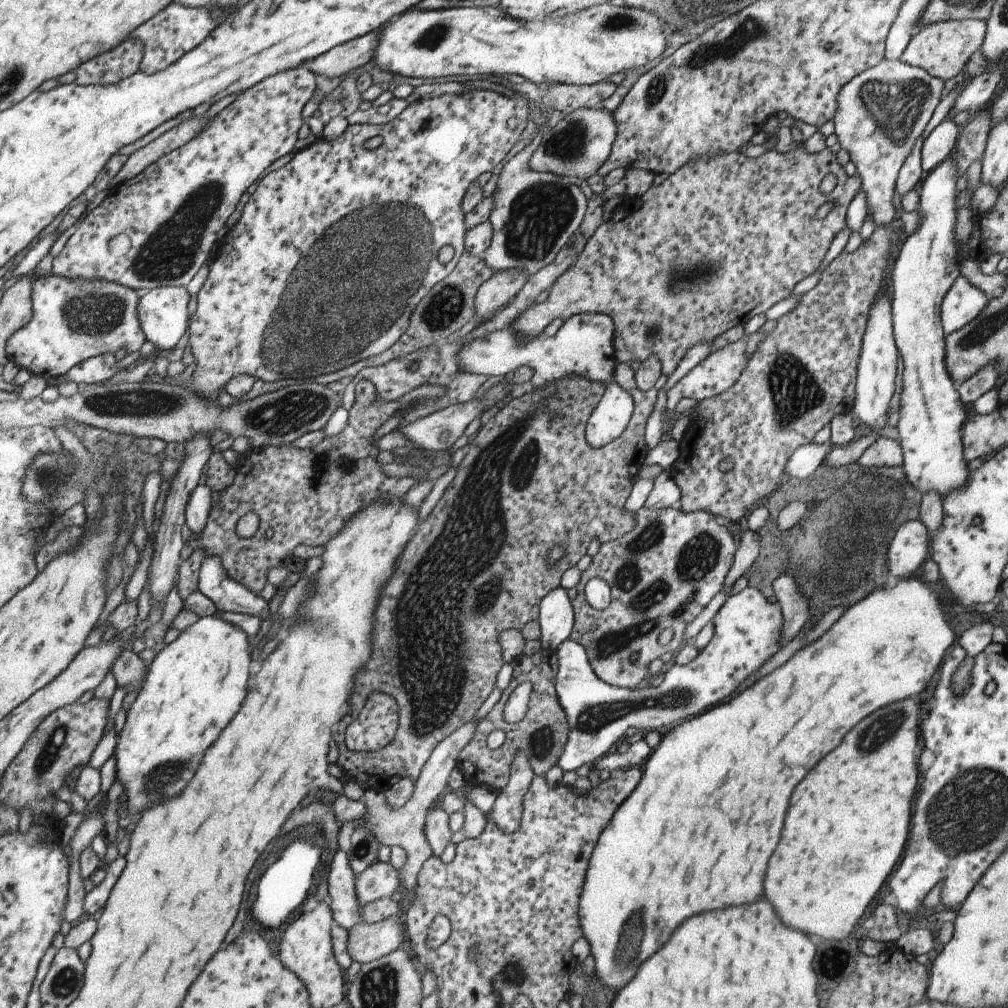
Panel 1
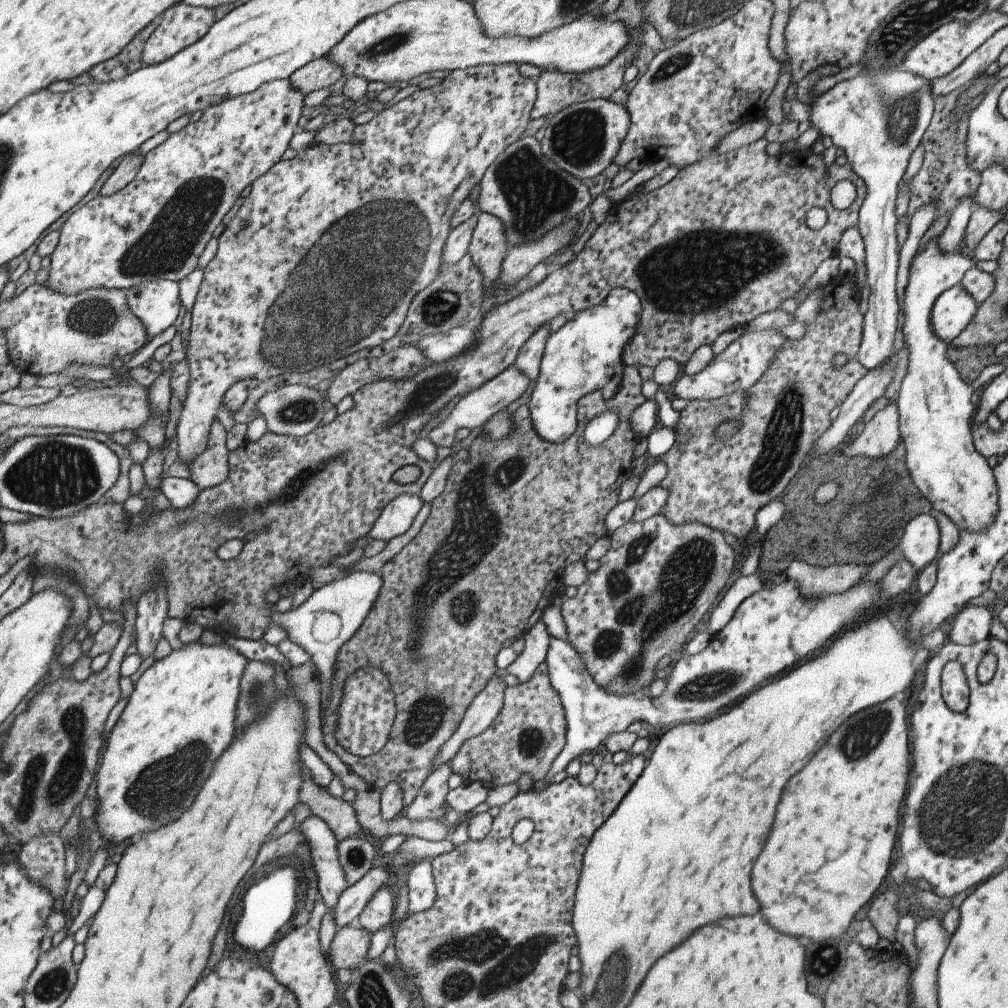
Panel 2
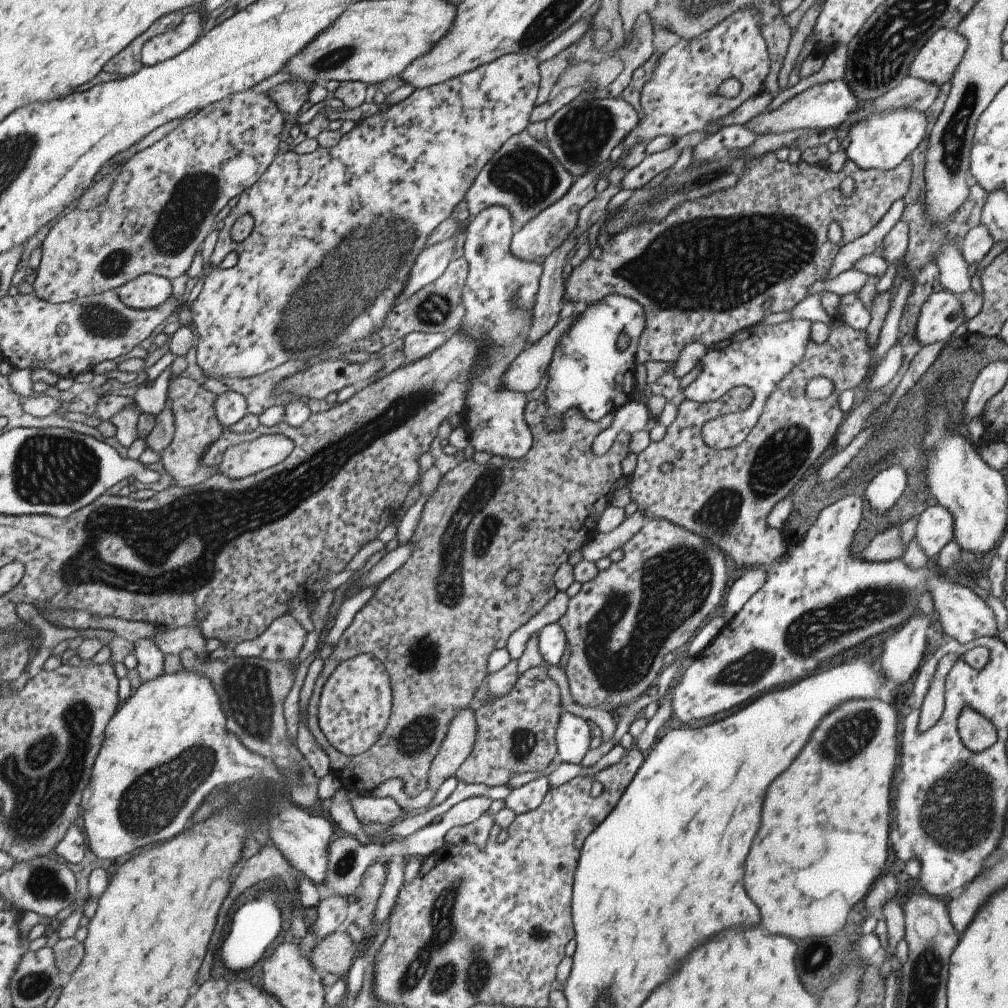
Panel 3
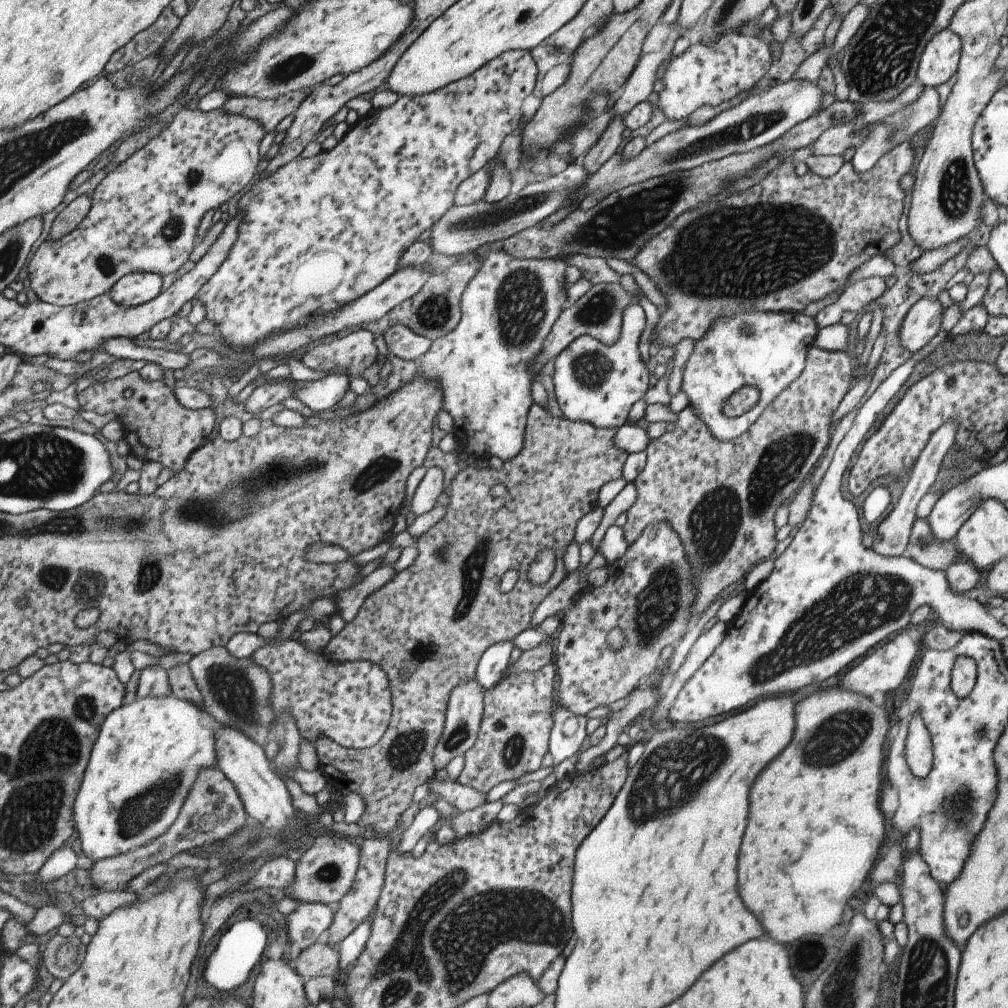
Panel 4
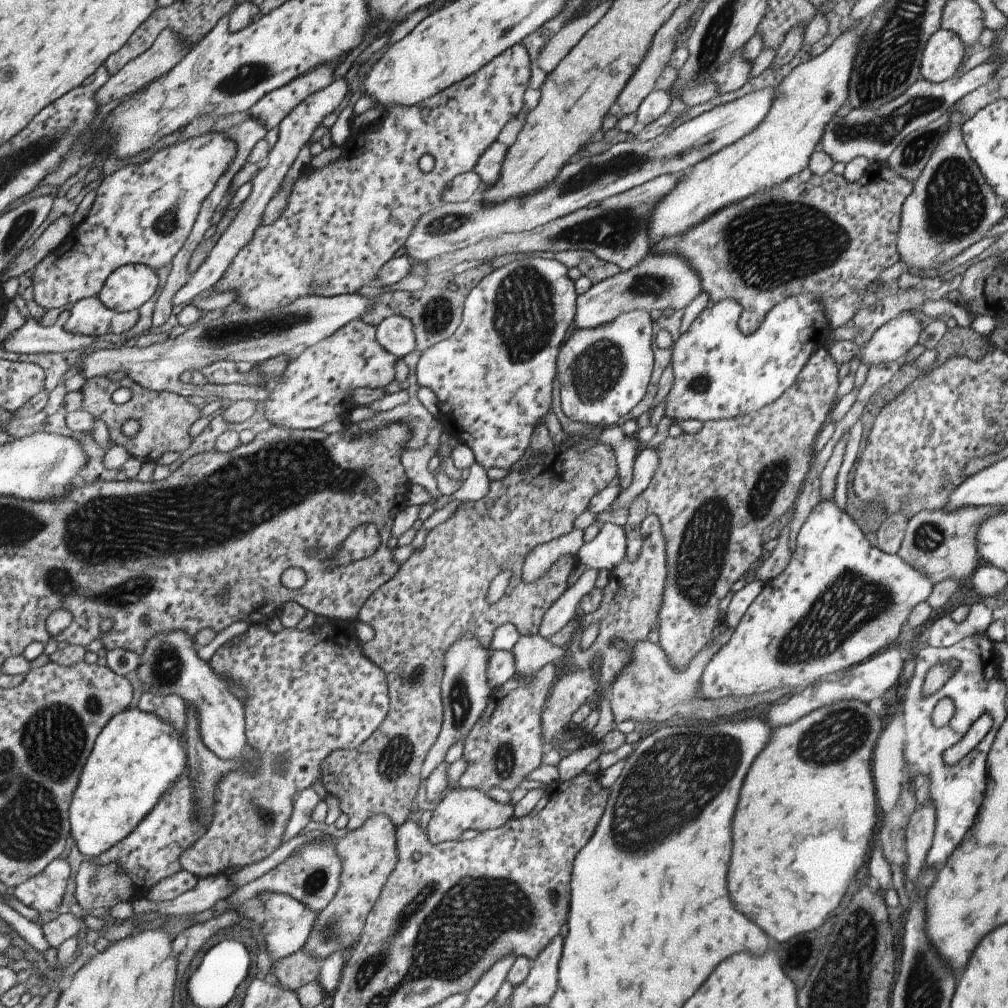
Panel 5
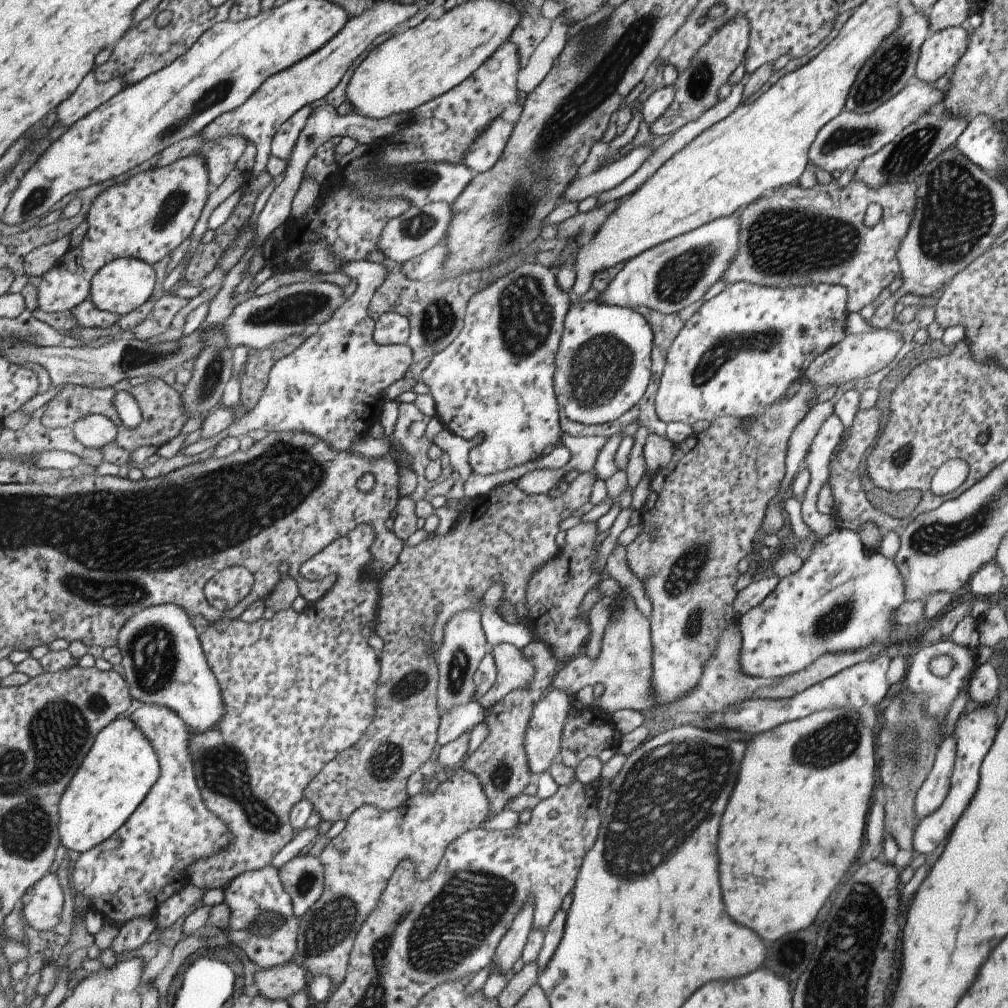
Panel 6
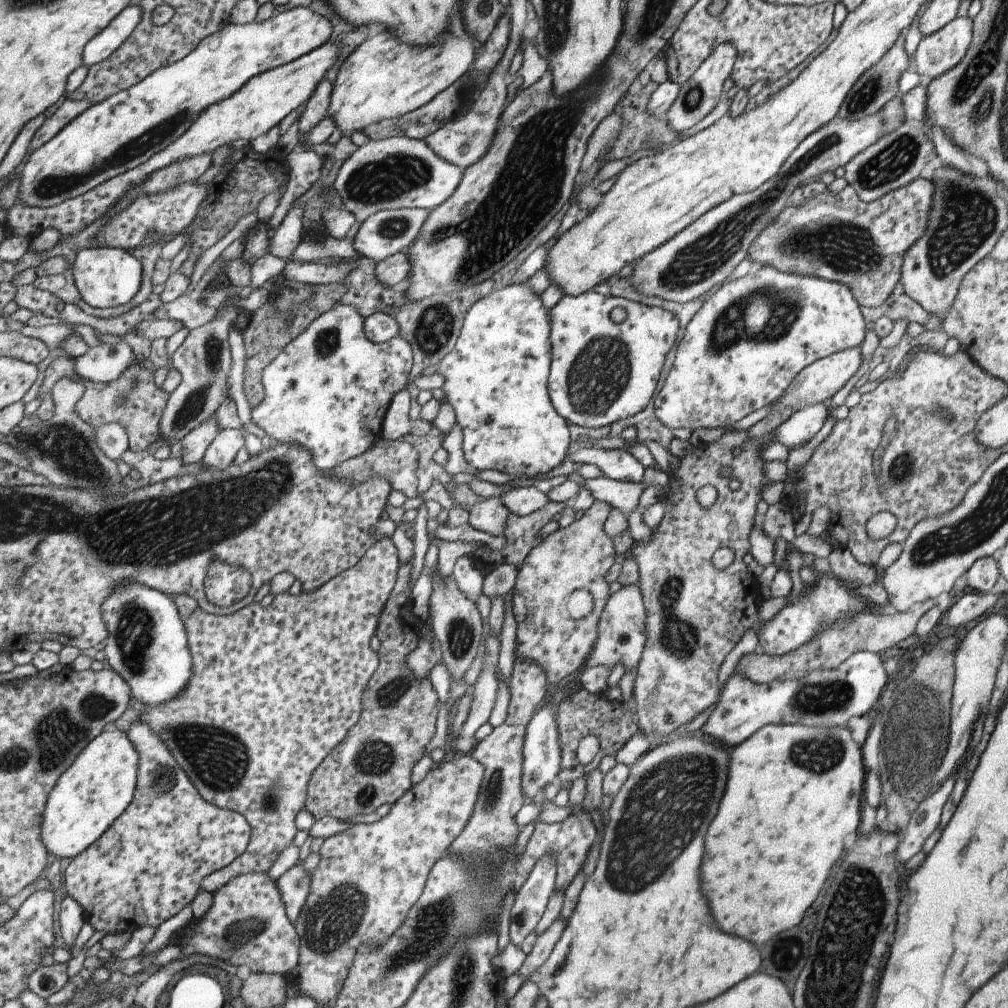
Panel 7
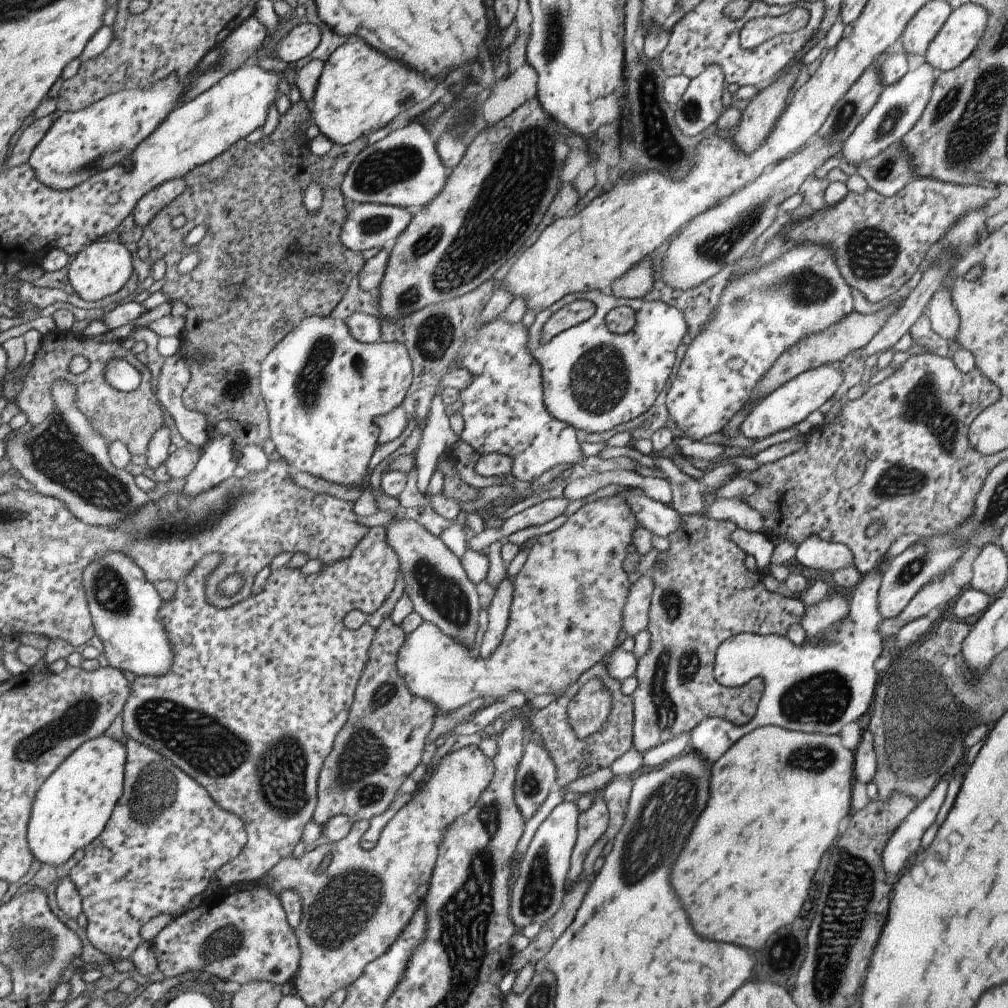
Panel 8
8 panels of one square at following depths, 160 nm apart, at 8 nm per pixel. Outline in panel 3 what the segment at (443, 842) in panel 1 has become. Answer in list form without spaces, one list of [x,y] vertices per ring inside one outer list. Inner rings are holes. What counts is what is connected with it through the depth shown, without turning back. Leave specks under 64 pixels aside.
[[[472,706],[459,709],[453,714],[445,738],[430,762],[427,789],[437,790],[447,778],[454,778],[454,772],[471,752],[477,730]]]

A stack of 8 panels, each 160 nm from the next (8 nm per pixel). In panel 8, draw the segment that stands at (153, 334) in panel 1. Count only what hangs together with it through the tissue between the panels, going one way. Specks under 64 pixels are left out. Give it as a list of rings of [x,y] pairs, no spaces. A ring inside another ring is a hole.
[[[99,241],[85,247],[70,263],[69,278],[77,294],[84,300],[101,300],[119,292],[133,274],[130,248],[120,242]]]

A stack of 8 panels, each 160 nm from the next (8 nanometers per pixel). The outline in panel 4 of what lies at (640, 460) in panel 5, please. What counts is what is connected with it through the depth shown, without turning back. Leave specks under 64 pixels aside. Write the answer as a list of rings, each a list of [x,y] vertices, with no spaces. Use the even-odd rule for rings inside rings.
[[[633,483],[625,484],[625,487],[619,492],[613,500],[603,509],[603,516],[595,532],[592,534],[589,544],[593,550],[597,550],[606,529],[614,524],[618,515],[626,512],[635,503],[637,492]]]

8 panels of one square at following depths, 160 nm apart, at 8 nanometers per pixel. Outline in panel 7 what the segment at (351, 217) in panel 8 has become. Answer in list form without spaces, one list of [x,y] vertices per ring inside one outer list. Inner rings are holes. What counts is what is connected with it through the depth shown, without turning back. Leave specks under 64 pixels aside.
[[[415,208],[387,209],[377,212],[357,231],[354,248],[362,256],[371,258],[377,263],[409,250],[411,244],[415,242],[415,236],[419,236],[422,224],[425,224],[429,218],[427,214],[429,214],[429,210]]]

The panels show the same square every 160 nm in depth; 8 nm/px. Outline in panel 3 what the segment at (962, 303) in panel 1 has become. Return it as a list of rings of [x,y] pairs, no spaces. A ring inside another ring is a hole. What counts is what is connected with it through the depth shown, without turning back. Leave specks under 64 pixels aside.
[[[942,289],[932,293],[921,306],[915,335],[920,346],[928,346],[941,342],[947,344],[955,328],[966,324],[967,318],[963,316],[959,296]]]

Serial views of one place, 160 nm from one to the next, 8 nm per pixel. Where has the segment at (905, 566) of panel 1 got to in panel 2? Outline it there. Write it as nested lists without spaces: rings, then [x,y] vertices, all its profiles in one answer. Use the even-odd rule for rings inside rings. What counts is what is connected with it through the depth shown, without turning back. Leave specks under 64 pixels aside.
[[[923,513],[907,522],[896,547],[901,559],[920,571],[937,556],[938,545],[937,522],[929,513]]]

